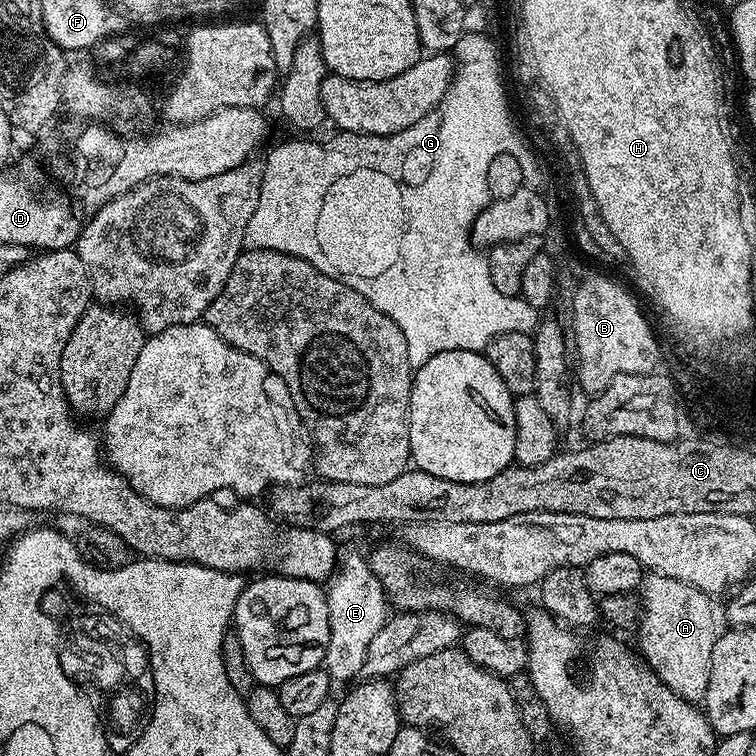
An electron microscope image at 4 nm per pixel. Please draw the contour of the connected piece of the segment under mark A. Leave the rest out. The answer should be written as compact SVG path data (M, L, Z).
M649 575L642 584L642 615L638 625L640 632L639 655L643 663L651 668L652 673L661 680L674 694L699 705L706 694L706 686L710 682L710 658L714 654L714 642L718 635L716 628L716 612L712 609L713 597L709 593L698 590L686 582L678 582L669 576Z

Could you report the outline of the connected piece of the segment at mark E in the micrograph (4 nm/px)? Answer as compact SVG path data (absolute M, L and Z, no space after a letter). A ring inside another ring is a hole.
M348 552L339 557L335 572L326 584L328 613L330 614L330 642L326 646L324 663L325 672L333 681L353 681L360 676L362 662L366 662L366 650L370 642L378 635L378 630L388 620L390 605L388 595L384 593L382 582L370 570L367 559L356 552Z

